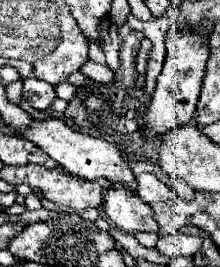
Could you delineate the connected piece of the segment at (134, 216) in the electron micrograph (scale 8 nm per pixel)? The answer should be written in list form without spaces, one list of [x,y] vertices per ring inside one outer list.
[[[106,190],[104,192],[104,214],[126,232],[158,232],[158,222],[154,220],[152,208],[142,202],[134,192]]]

